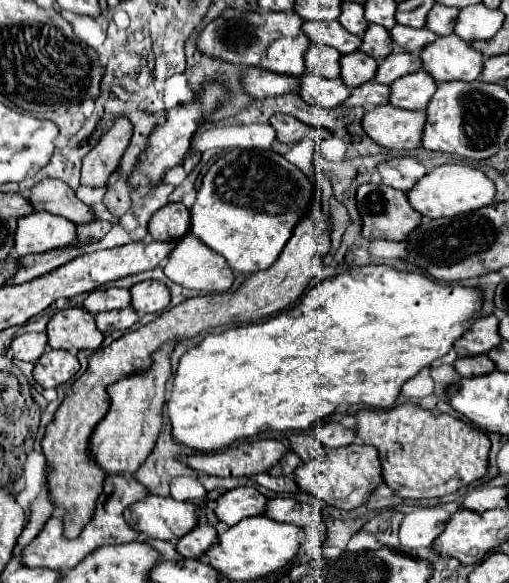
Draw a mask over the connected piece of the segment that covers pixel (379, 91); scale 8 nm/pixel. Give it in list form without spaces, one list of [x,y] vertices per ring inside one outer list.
[[[369,80],[363,86],[357,86],[357,88],[351,90],[351,96],[345,102],[345,106],[361,106],[365,110],[371,110],[375,106],[387,104],[389,102],[389,94],[391,94],[389,86],[379,84],[377,80]]]

